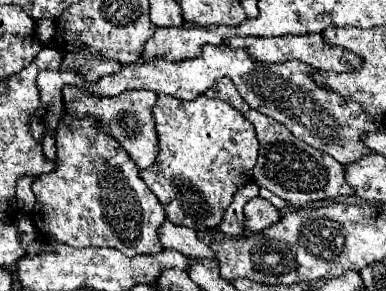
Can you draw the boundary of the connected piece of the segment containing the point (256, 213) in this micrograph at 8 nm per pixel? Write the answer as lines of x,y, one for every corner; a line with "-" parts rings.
256,198
256,200
250,200
244,208
246,232
260,232
278,220
280,220
280,212
268,200

